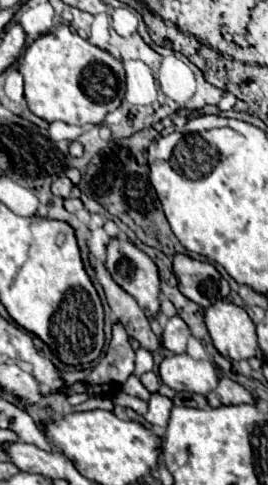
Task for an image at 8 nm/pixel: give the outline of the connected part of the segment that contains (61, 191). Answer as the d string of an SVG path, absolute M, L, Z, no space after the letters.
M61 176L61 178L57 178L57 180L53 182L53 186L51 186L53 194L55 194L55 196L61 196L61 198L69 198L69 194L71 194L71 188L73 188L73 184L71 184L71 180L69 180L67 176Z

